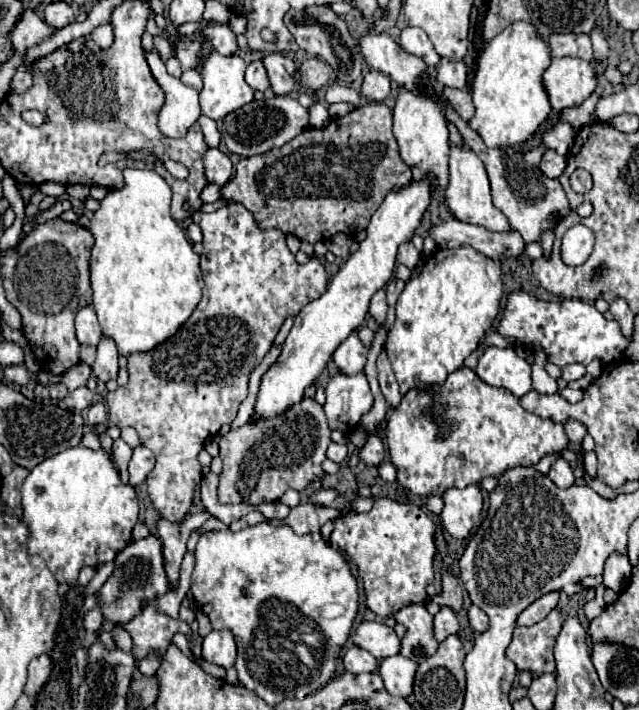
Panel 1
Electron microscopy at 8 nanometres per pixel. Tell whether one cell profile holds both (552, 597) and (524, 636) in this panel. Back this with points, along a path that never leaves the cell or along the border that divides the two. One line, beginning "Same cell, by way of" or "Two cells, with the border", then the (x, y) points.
Two cells, with the border (517, 626), (535, 625), (535, 623), (539, 623), (539, 621), (542, 621), (553, 609), (558, 608)

